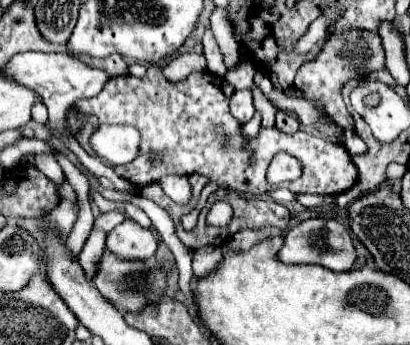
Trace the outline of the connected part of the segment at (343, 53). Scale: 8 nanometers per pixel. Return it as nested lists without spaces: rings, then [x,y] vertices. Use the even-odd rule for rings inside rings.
[[[345,30],[345,32],[337,32],[333,34],[325,48],[321,50],[321,54],[311,60],[305,62],[295,76],[295,88],[299,88],[303,92],[303,98],[309,100],[319,100],[325,108],[325,112],[345,130],[353,130],[353,116],[347,112],[345,104],[343,104],[343,96],[341,96],[341,88],[347,80],[355,78],[355,76],[367,76],[371,70],[383,68],[385,66],[385,52],[383,52],[383,44],[379,34],[371,34],[365,30]]]

